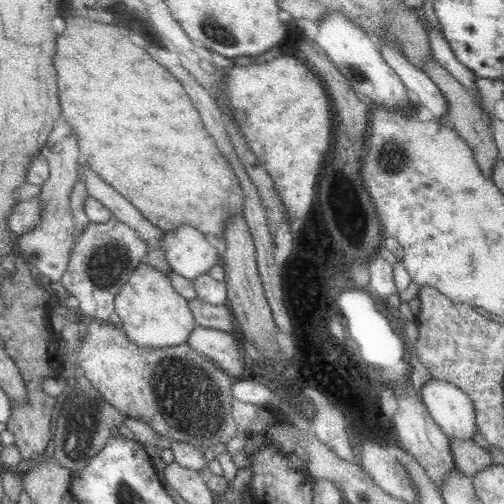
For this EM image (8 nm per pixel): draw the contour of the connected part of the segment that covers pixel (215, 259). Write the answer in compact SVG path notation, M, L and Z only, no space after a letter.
M180 225L175 229L164 231L159 242L159 249L164 251L171 271L193 281L196 276L208 274L220 260L218 251L208 242L206 235L190 225Z

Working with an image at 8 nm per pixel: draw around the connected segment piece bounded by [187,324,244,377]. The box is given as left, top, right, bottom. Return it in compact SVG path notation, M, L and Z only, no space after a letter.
M197 324L192 329L187 343L194 350L217 362L228 374L235 377L242 374L244 361L238 353L238 344L230 333Z

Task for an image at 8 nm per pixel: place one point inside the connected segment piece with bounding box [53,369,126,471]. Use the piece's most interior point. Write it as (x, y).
(90, 418)

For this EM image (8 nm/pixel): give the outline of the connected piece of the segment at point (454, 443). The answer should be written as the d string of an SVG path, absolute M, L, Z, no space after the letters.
M473 438L468 440L450 439L450 450L455 466L468 477L472 478L477 472L493 463L490 453L478 445Z

